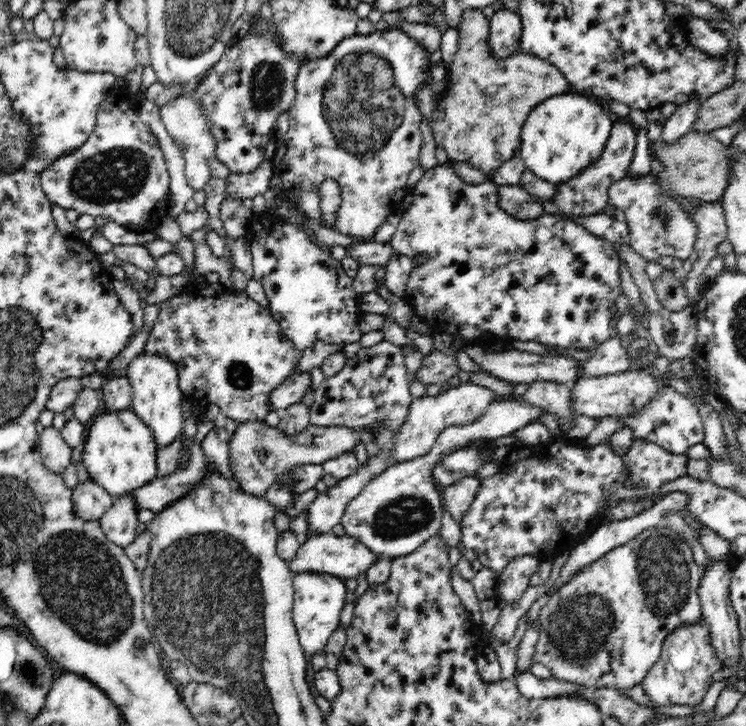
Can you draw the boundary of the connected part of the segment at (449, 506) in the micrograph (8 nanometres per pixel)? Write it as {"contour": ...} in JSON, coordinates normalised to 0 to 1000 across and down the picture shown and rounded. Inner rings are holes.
{"contour":[[[630,656],[611,661],[603,669],[591,671],[594,697],[603,705],[609,716],[618,719],[622,707],[637,687],[642,667],[641,658]]]}

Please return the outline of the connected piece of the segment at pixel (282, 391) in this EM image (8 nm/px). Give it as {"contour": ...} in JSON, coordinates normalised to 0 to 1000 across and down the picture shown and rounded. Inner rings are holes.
{"contour":[[[402,512],[402,515],[390,517],[373,534],[367,534],[362,540],[361,556],[363,563],[377,569],[391,556],[402,555],[408,545],[410,545],[410,540],[417,537],[417,532],[416,514]]]}

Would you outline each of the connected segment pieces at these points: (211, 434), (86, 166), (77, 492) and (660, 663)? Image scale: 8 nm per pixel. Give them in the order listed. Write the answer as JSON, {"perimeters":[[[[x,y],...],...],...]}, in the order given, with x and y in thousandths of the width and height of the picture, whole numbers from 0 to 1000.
{"perimeters":[[[[290,584],[269,607],[269,616],[277,636],[290,642],[291,650],[295,650],[302,658],[311,661],[314,653],[306,639],[308,603],[310,601],[303,596],[303,588],[299,584]]],[[[164,124],[145,127],[130,152],[127,176],[115,196],[75,218],[54,237],[54,253],[68,281],[78,281],[87,289],[97,287],[107,296],[151,303],[173,315],[208,315],[223,291],[227,237],[212,193],[201,175],[181,158],[181,152],[181,142]]],[[[123,661],[98,672],[97,691],[101,711],[110,716],[133,716],[154,691],[137,669]]],[[[940,851],[930,860],[906,865],[893,876],[882,909],[871,920],[859,944],[877,975],[898,972],[898,970],[928,974],[941,967],[949,948],[957,941],[956,926],[971,919],[969,909],[960,904],[952,887],[948,860],[944,851]]]]}

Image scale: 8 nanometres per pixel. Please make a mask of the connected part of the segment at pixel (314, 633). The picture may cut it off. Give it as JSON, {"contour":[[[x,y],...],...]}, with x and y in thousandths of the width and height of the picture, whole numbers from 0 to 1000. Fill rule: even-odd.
{"contour":[[[408,788],[393,796],[394,829],[391,853],[398,868],[398,875],[410,901],[418,904],[426,898],[436,899],[436,890],[441,876],[446,873],[456,860],[456,846],[464,829],[462,799],[450,796],[444,791],[424,791]]]}

